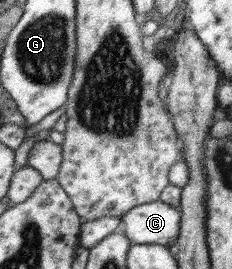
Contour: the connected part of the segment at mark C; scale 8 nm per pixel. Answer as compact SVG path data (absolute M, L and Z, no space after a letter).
M164 201L138 205L122 217L123 229L134 244L170 245L181 234L181 209Z

